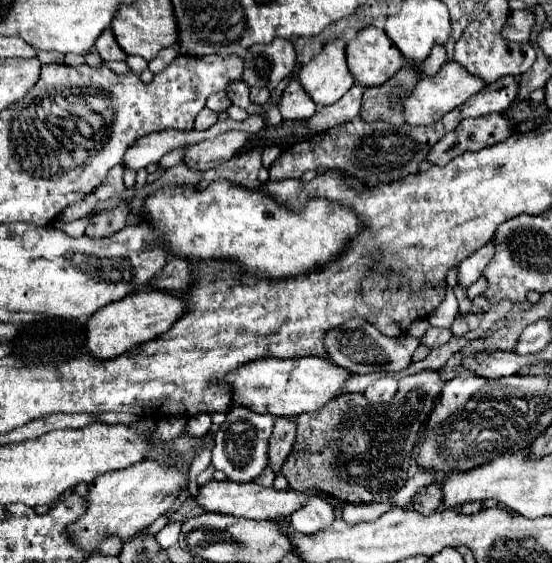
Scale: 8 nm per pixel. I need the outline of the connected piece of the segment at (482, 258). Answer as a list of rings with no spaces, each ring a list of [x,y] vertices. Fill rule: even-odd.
[[[486,243],[480,251],[470,255],[468,259],[464,259],[458,265],[458,281],[456,281],[456,285],[470,287],[474,281],[478,281],[478,277],[482,275],[482,269],[488,265],[492,255],[494,255],[494,245]]]

